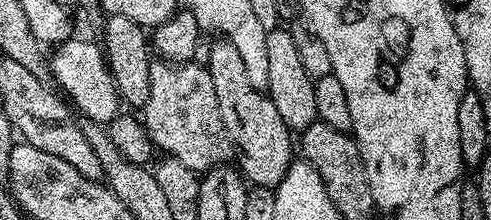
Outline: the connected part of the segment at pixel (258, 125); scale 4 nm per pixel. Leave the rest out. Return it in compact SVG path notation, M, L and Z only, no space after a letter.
M216 39L208 49L208 61L206 68L210 79L214 83L214 91L218 94L218 111L222 111L222 123L228 132L228 138L234 146L235 160L240 160L238 169L241 174L252 185L261 185L271 189L279 185L280 180L286 175L286 171L291 167L294 160L294 133L282 123L278 115L278 110L274 108L274 103L268 98L267 92L256 89L250 79L246 79L246 67L242 64L242 55L238 55L238 49L234 43L227 39Z

